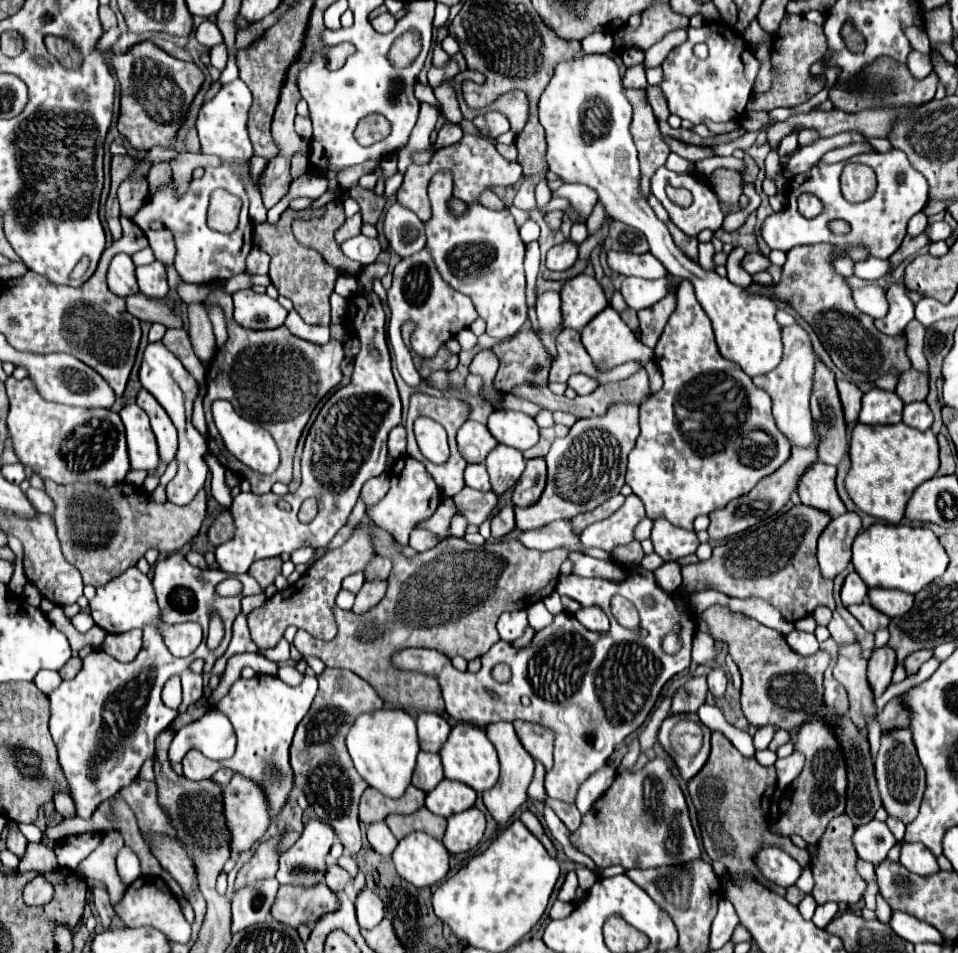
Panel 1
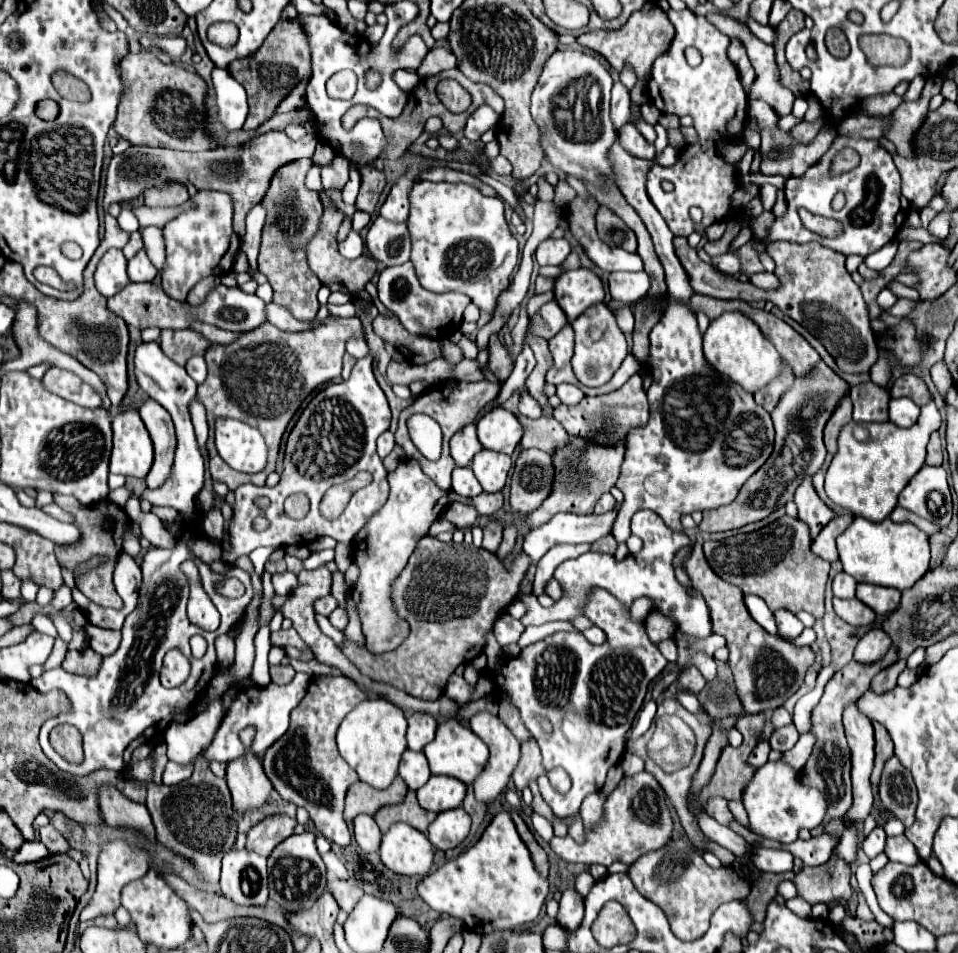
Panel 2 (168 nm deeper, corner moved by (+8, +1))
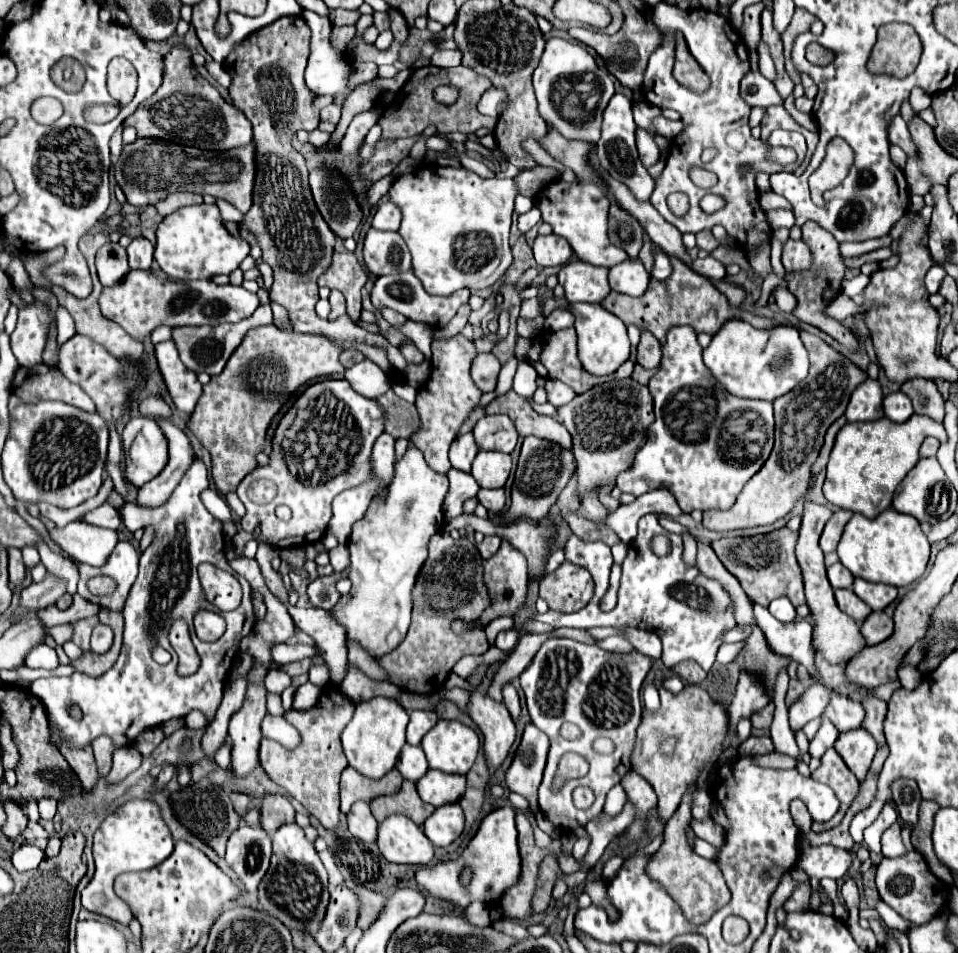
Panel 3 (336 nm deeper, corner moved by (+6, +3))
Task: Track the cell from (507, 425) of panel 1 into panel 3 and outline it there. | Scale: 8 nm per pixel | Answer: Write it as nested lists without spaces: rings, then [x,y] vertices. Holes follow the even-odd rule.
[[[486,415],[474,427],[474,439],[484,451],[512,453],[518,441],[514,421],[506,415]]]

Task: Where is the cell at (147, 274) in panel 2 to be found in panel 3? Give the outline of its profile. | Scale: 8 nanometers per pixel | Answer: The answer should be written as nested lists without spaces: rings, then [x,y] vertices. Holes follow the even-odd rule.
[[[136,237],[130,245],[128,245],[128,261],[130,261],[130,269],[150,269],[154,257],[154,245],[144,239],[144,237]]]

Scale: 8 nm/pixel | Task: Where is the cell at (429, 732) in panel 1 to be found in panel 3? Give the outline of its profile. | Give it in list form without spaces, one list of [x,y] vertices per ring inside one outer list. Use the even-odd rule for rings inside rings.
[[[412,711],[410,713],[410,723],[408,723],[408,743],[410,745],[420,745],[422,737],[438,723],[438,715],[434,711]]]

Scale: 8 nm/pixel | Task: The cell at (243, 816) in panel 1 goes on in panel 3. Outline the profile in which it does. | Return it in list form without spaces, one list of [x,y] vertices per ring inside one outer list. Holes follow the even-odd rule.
[[[248,685],[246,701],[238,713],[230,719],[232,739],[232,773],[236,777],[248,777],[258,765],[260,751],[260,723],[266,715],[266,687]]]

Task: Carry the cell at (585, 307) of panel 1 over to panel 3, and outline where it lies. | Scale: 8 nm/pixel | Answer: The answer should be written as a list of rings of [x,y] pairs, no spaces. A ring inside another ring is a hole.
[[[572,261],[568,265],[564,265],[558,273],[558,283],[564,287],[564,295],[570,303],[600,303],[608,293],[610,293],[610,285],[608,285],[608,269],[606,267],[596,267],[584,261]]]

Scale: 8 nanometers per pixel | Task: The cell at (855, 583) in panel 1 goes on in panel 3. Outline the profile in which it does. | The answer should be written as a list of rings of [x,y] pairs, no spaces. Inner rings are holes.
[[[834,563],[828,567],[828,579],[834,589],[850,589],[854,583],[852,573],[842,563]]]

